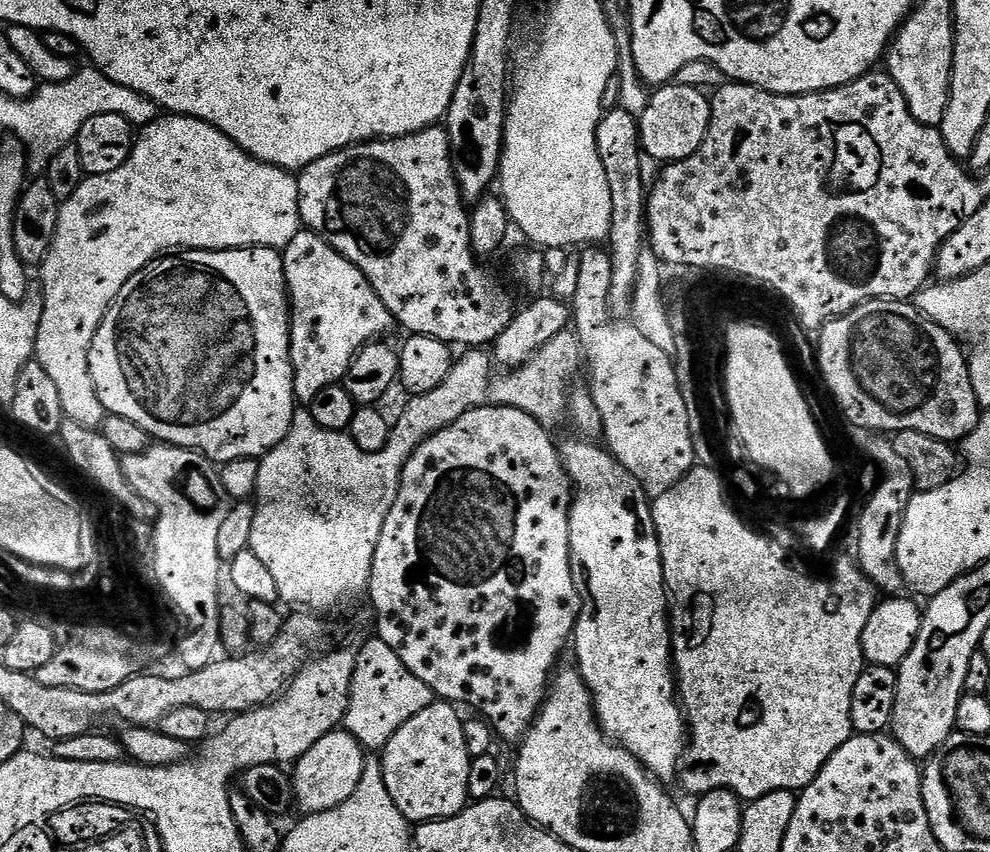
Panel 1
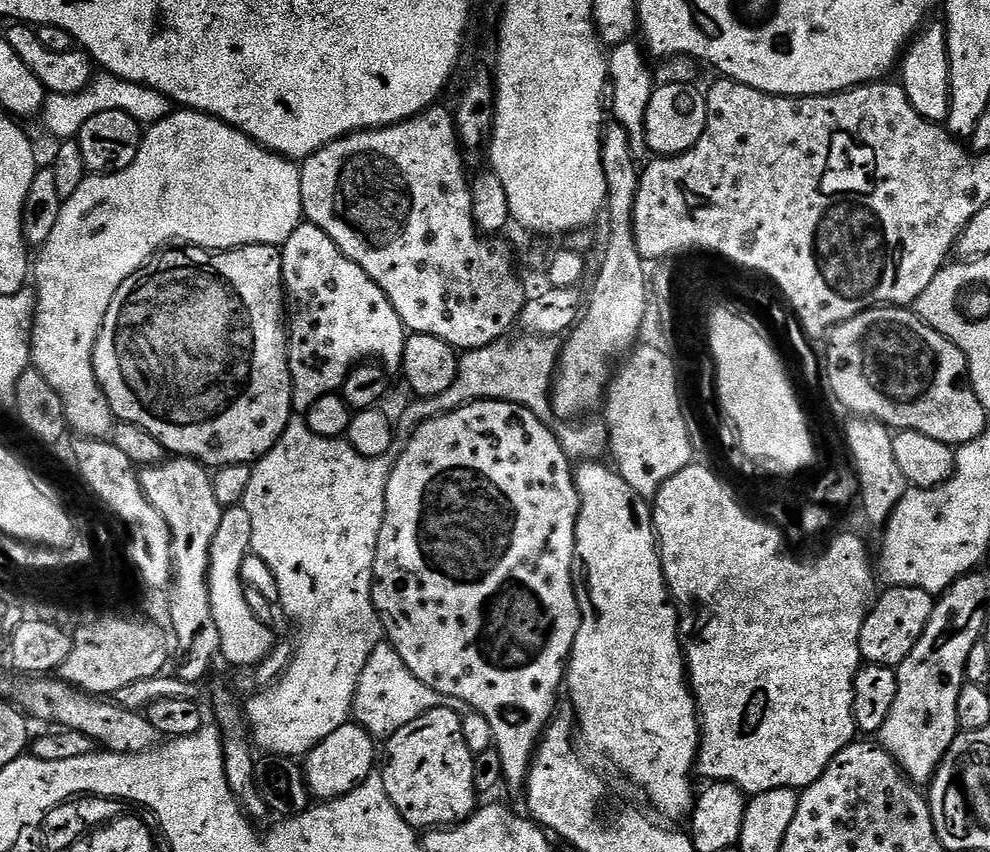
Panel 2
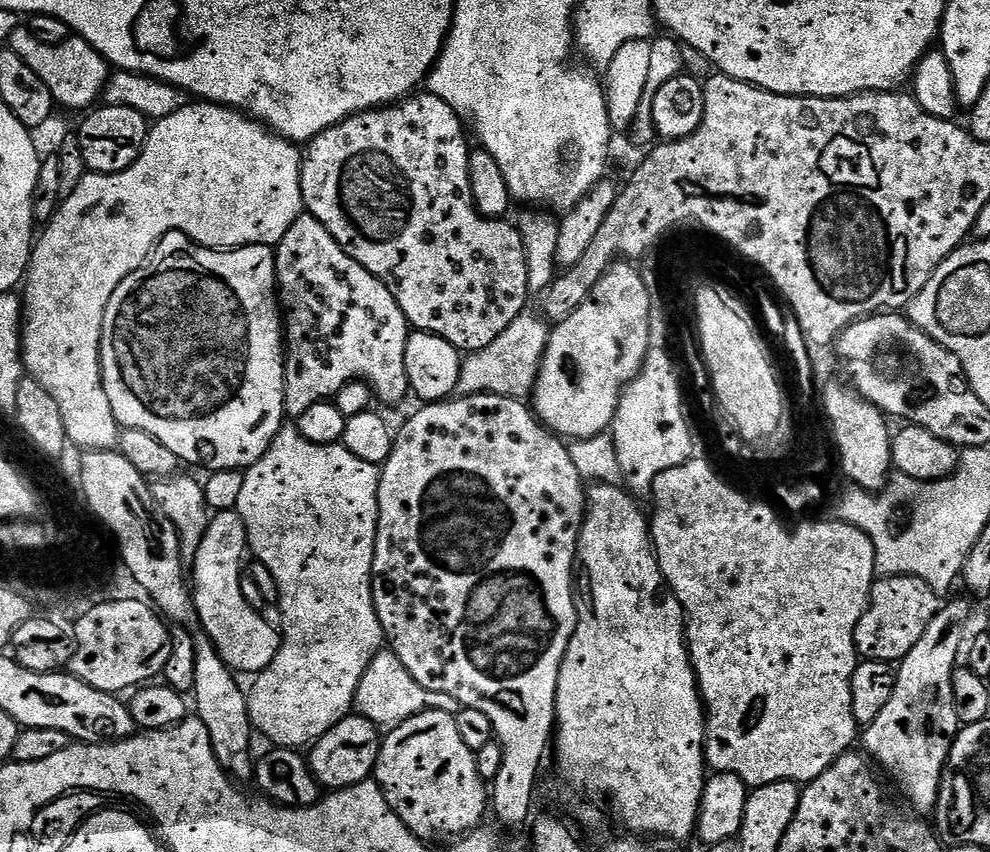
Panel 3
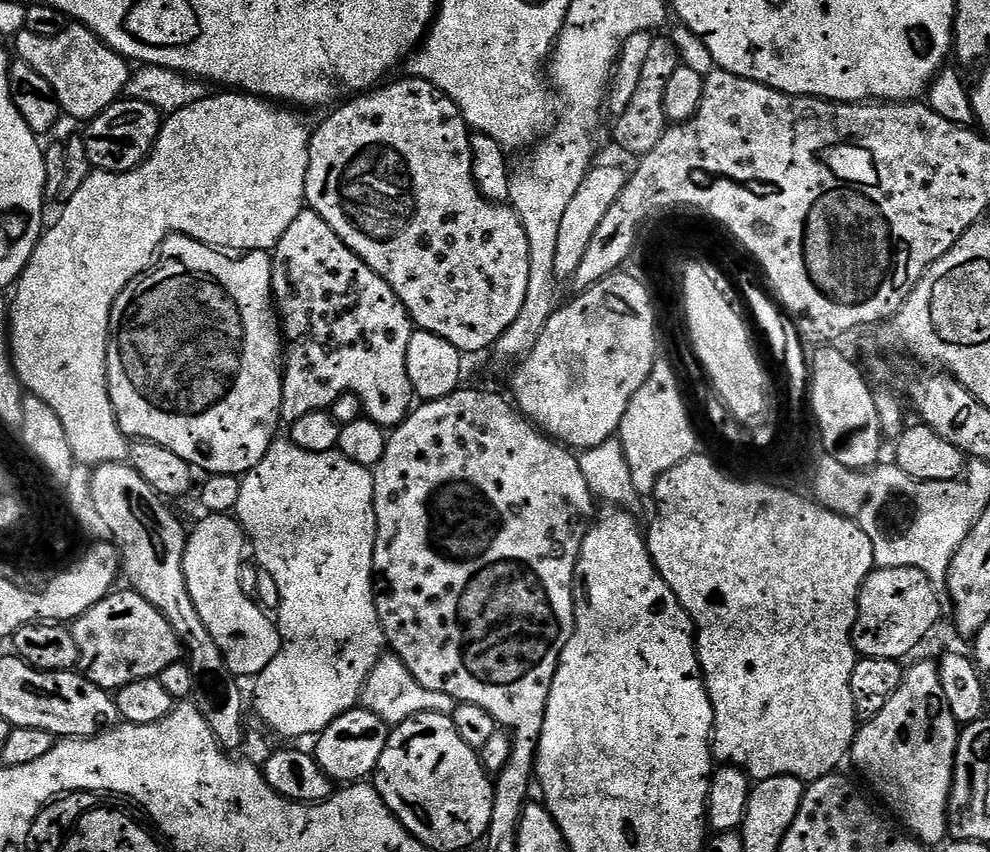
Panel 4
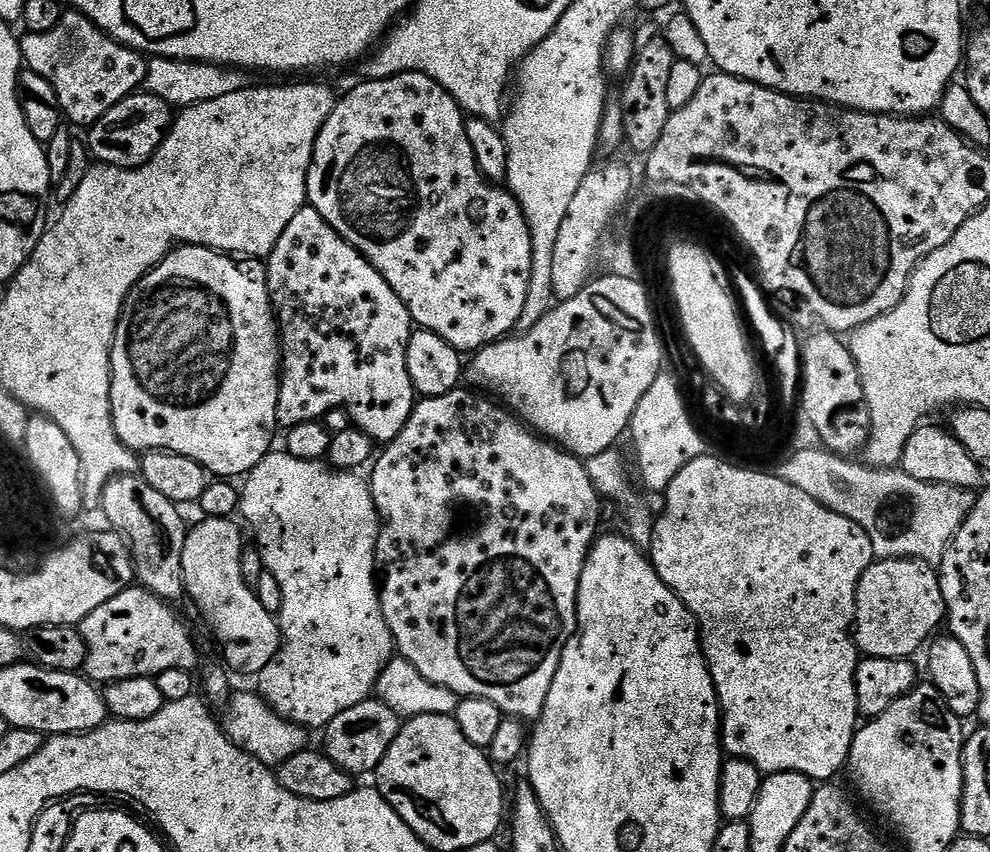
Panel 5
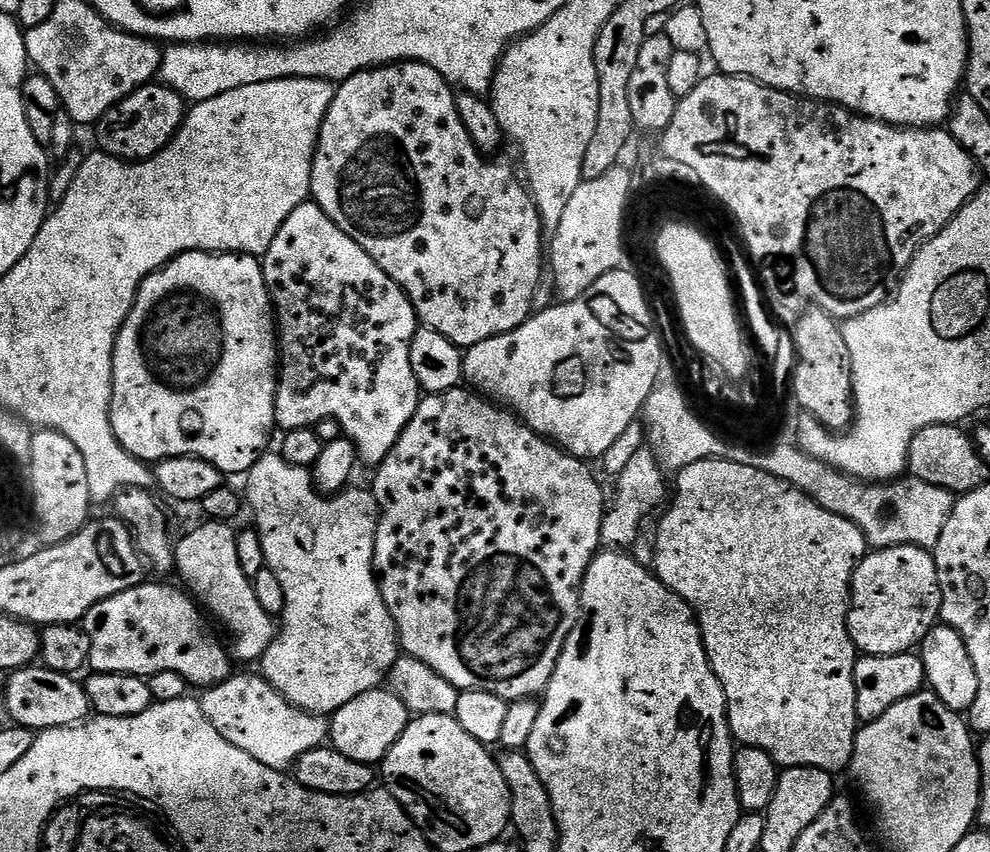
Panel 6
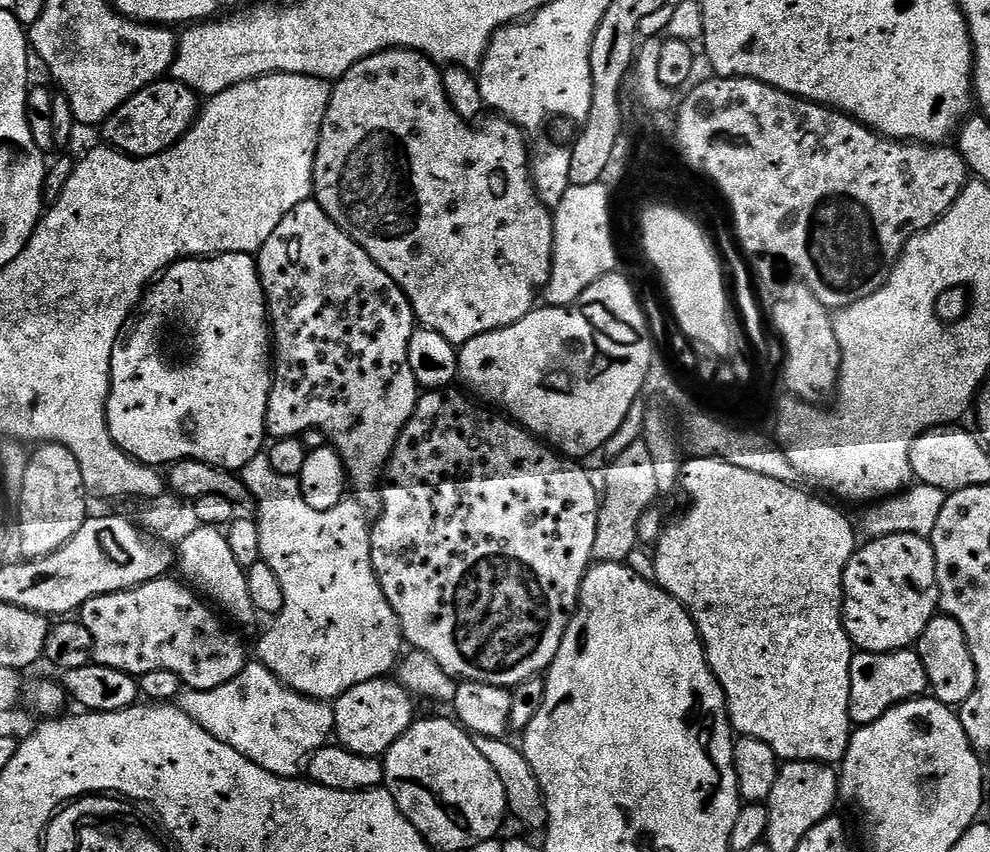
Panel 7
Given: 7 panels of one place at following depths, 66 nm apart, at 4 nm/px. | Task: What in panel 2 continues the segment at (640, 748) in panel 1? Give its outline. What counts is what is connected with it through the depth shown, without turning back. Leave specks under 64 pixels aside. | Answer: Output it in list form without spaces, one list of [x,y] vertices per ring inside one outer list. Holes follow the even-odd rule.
[[[584,462],[575,469],[574,472],[576,478],[576,489],[580,495],[580,517],[576,523],[576,558],[578,563],[574,568],[574,587],[576,589],[576,600],[580,603],[580,629],[578,634],[574,638],[574,646],[572,647],[572,655],[568,658],[568,663],[566,665],[566,696],[568,696],[572,701],[570,701],[570,707],[574,713],[575,723],[578,725],[578,736],[585,740],[592,748],[597,748],[600,752],[605,752],[630,779],[633,780],[631,783],[635,785],[637,789],[645,788],[648,791],[648,796],[646,795],[646,800],[651,807],[655,808],[661,816],[665,818],[672,818],[671,816],[684,816],[687,817],[691,813],[694,807],[694,791],[692,792],[692,776],[694,777],[694,769],[696,767],[696,753],[700,750],[700,722],[698,719],[698,713],[696,710],[696,699],[692,697],[692,689],[688,683],[688,673],[686,671],[686,665],[684,662],[684,650],[680,647],[680,613],[668,591],[668,583],[664,581],[664,567],[660,564],[660,550],[658,547],[658,541],[656,539],[656,526],[654,523],[654,512],[650,507],[649,501],[644,500],[642,497],[636,493],[631,486],[627,484],[620,476],[620,473],[615,467],[609,466],[607,468],[604,462]]]

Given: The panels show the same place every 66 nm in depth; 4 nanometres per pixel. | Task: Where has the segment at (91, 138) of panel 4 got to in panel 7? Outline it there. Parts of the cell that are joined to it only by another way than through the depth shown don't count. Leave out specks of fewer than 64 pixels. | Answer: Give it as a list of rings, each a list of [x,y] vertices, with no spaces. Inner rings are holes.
[[[171,78],[155,80],[150,86],[134,94],[113,116],[102,125],[102,131],[109,145],[125,156],[153,156],[174,146],[188,133],[196,122],[202,107],[194,90]]]

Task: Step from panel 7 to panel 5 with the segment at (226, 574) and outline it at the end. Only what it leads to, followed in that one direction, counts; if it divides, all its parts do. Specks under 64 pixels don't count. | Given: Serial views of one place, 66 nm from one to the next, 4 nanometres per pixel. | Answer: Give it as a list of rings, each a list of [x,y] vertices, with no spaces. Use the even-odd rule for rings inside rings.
[[[205,517],[204,520],[198,524],[193,525],[185,535],[183,544],[183,556],[182,556],[182,568],[183,568],[183,580],[184,588],[187,597],[196,604],[199,612],[204,616],[205,620],[210,624],[219,640],[228,644],[225,646],[225,665],[233,672],[240,674],[252,674],[252,676],[259,675],[262,669],[265,668],[276,656],[278,649],[280,649],[282,643],[282,637],[280,635],[279,621],[275,618],[273,613],[266,610],[261,604],[261,600],[256,596],[253,587],[249,585],[244,578],[242,578],[241,570],[241,554],[244,551],[246,544],[242,542],[242,534],[239,528],[234,524],[236,523],[233,519],[214,519],[212,517]]]

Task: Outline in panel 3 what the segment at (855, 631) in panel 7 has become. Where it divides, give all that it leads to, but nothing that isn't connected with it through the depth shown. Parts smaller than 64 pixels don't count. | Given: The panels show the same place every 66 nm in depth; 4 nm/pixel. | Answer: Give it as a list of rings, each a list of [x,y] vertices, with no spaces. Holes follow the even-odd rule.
[[[886,576],[877,579],[872,585],[872,597],[868,603],[868,608],[862,614],[862,618],[856,627],[856,650],[863,659],[866,660],[887,660],[889,662],[899,662],[903,660],[914,646],[926,634],[932,619],[940,613],[942,607],[941,593],[935,592],[930,585],[922,582],[922,578],[917,576]]]

